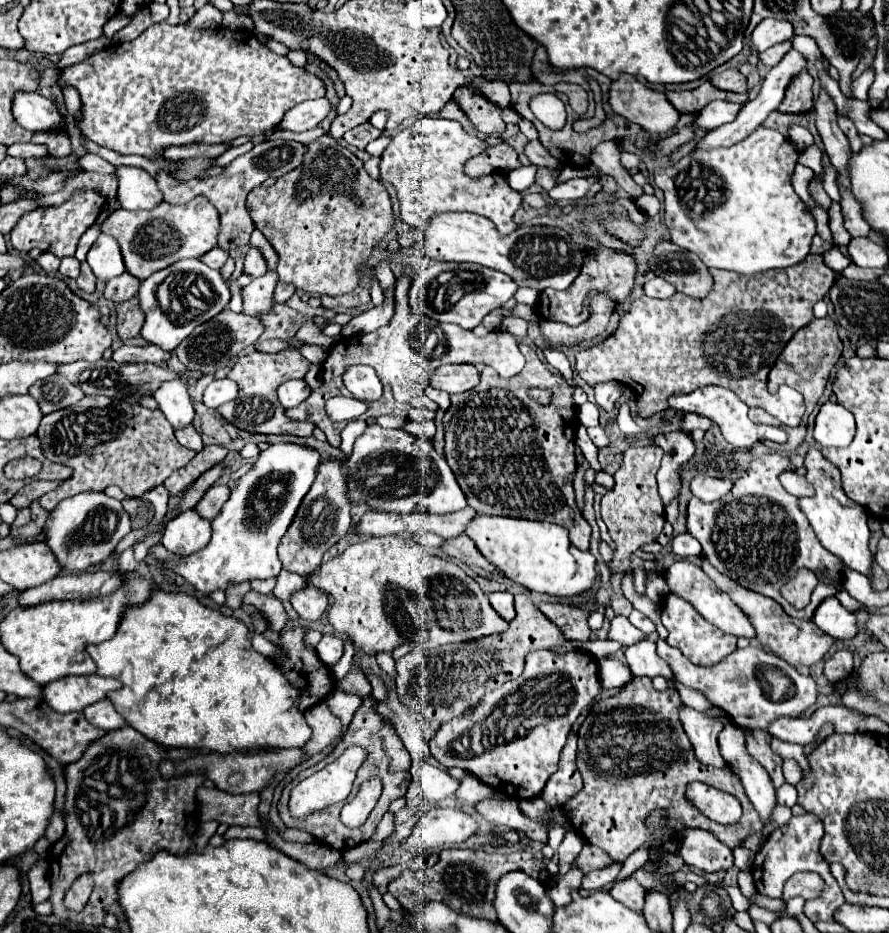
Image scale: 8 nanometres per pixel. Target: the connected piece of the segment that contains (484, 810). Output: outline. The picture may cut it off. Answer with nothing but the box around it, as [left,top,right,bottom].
[474,792,548,842]

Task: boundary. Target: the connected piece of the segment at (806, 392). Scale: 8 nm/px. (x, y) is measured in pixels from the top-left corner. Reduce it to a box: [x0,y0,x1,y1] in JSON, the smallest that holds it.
[764,318,844,452]

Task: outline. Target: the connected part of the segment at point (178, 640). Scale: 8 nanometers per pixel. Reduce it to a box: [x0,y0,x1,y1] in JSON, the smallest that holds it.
[86,590,310,754]

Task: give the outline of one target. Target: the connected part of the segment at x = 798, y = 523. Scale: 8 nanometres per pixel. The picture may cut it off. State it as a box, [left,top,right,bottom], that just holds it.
[688,454,846,620]

